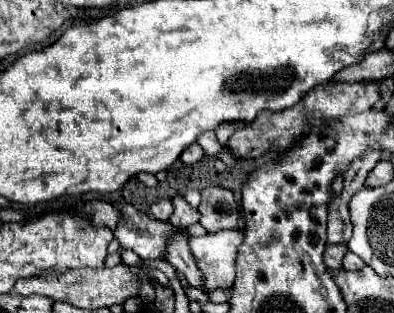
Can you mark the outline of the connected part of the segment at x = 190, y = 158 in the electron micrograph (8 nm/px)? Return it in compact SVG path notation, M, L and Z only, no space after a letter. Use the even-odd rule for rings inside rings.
M199 144L187 146L187 148L183 150L183 154L181 154L181 160L183 160L185 164L195 164L195 162L199 162L201 158L203 158L203 148L201 148Z

